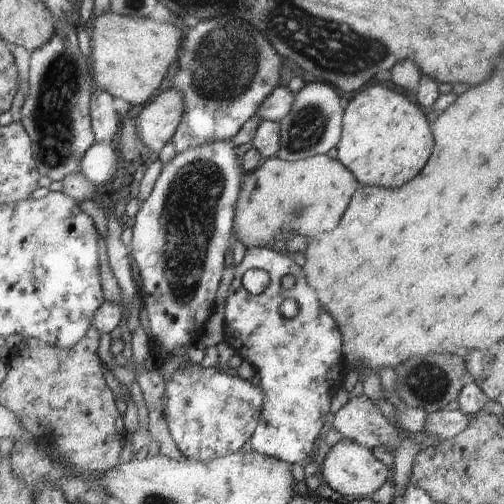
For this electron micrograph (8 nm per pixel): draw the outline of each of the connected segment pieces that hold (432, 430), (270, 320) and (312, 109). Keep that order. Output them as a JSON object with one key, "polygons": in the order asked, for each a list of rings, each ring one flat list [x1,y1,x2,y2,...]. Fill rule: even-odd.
{"polygons":[[[460,409,455,411,440,410,428,413,424,432,439,440,450,439,470,426,471,415,464,414]],[[270,246,246,249,246,254,235,268,234,279,228,288,224,315,224,341,239,353,240,358,247,360,260,376,259,387,264,396,264,404,262,404,260,420,250,438,253,450,293,465,312,454,315,447,314,440,320,436,326,416,330,412,330,400,343,386,351,366,340,352,342,342,334,320,320,308,314,290,306,284,302,270,296,266,296,262,290,256,292,255,276,252],[250,268,262,268,270,276,268,288,259,295,250,294,248,290,241,288,240,278],[284,276,292,276,296,280,294,288,284,289,282,286],[288,299,296,300,300,306,298,316,290,319,282,316,280,312,280,304]],[[323,81,305,83,295,94,292,110,280,124,280,148,277,157,285,161,299,161,312,158,317,154,326,154,336,148,342,136,342,118,344,107,340,104,338,90]]]}

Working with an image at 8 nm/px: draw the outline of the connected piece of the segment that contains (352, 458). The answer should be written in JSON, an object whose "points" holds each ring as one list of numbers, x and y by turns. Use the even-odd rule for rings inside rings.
{"points":[[342,439,324,457,319,474,330,488,347,498,368,499,388,480,388,470,380,460,376,460,371,449,352,440]]}

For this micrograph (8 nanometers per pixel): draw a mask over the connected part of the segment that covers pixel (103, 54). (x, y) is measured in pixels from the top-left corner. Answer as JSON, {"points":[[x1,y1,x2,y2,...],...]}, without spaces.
{"points":[[111,10,98,18,92,17,87,28,94,86,126,100,131,106,150,102,168,74,170,65,178,58,183,32,171,23,155,21,150,17,128,18]]}

